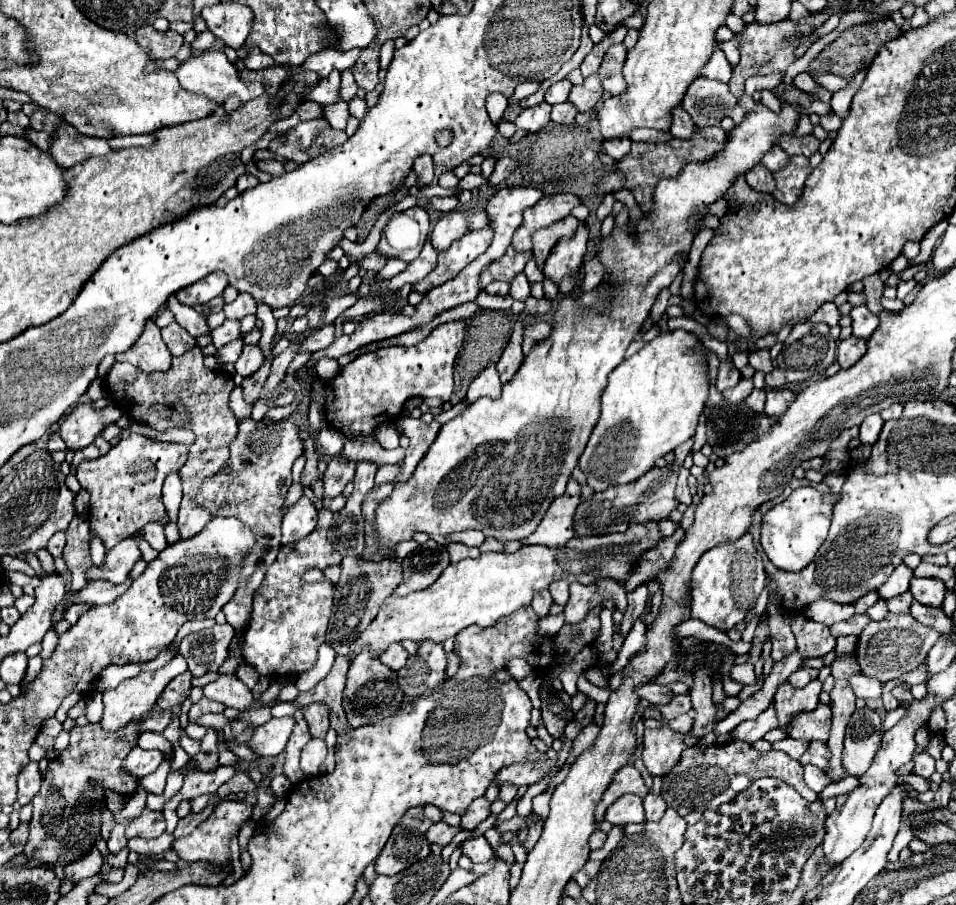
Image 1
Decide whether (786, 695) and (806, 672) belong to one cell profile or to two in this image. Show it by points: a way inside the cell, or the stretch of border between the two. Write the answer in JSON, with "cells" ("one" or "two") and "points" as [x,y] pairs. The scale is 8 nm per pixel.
{"cells":"two","points":[[788,680],[794,687],[802,688],[806,687],[806,685],[809,685],[814,679],[817,679]]}

